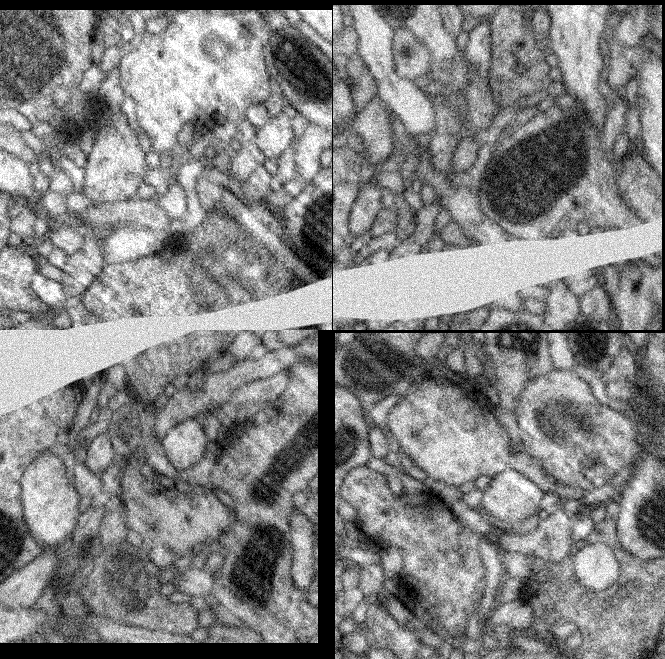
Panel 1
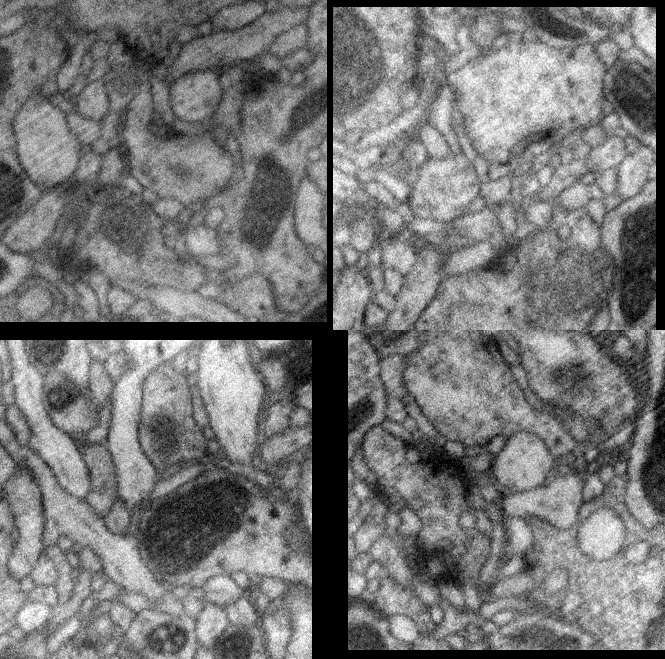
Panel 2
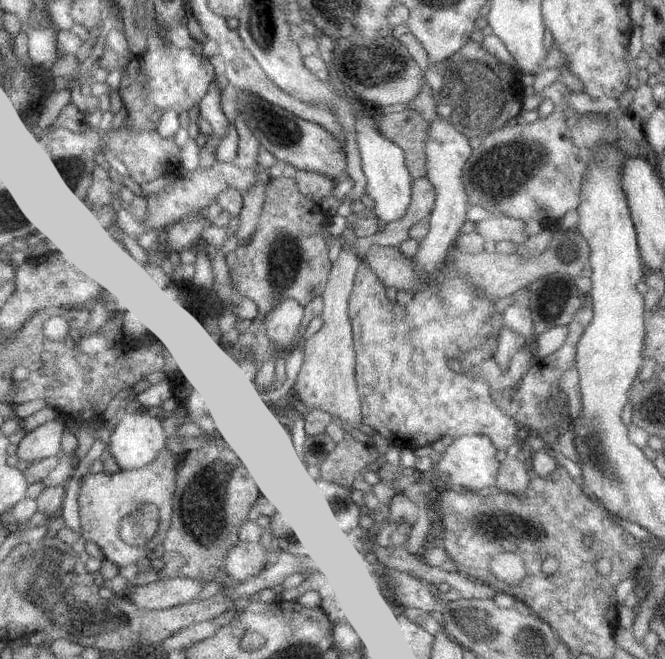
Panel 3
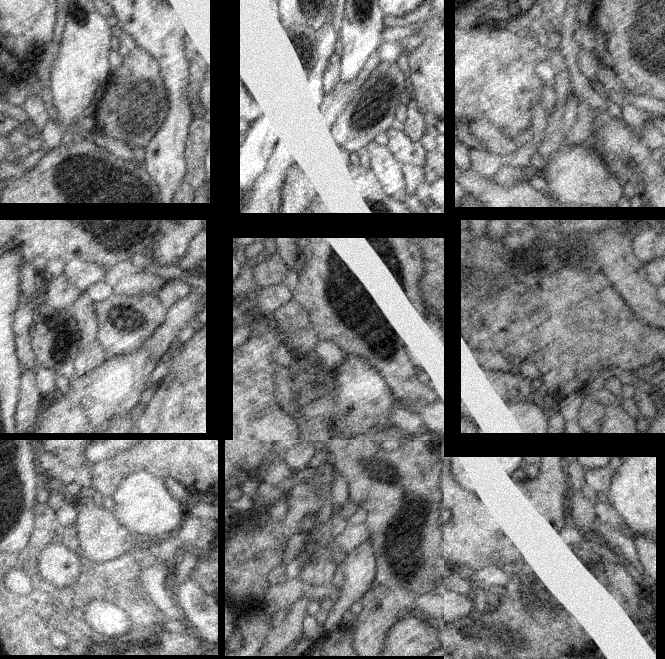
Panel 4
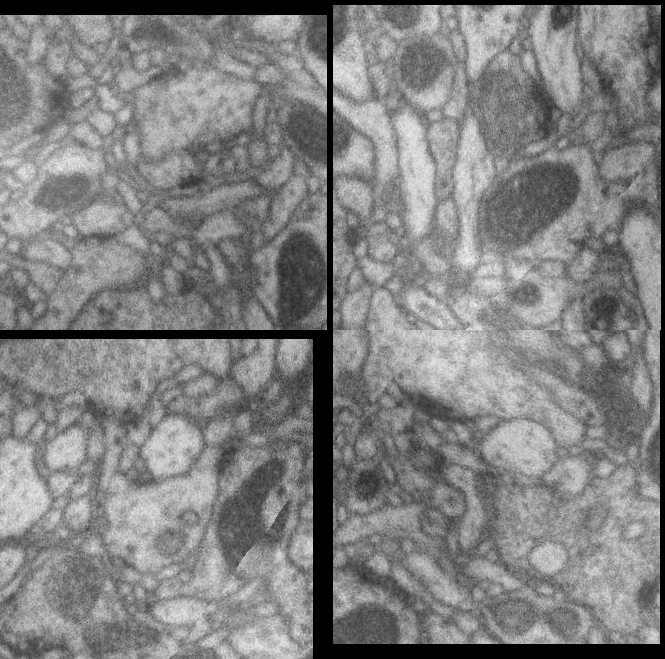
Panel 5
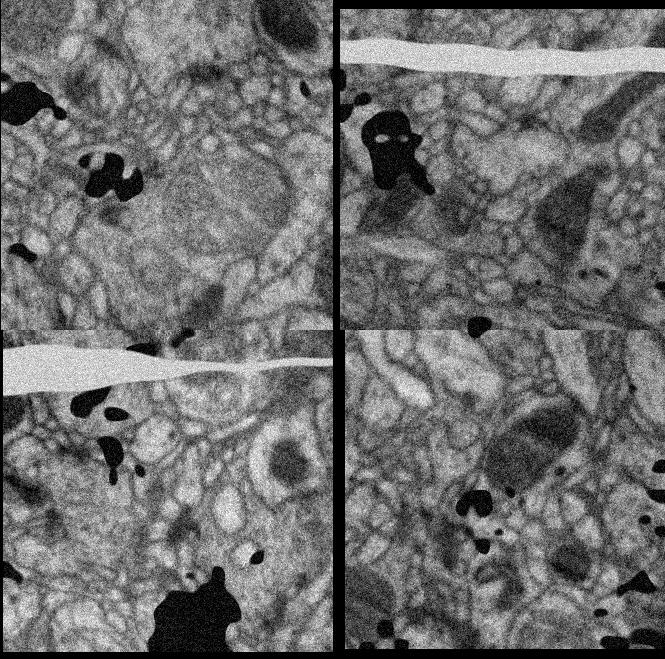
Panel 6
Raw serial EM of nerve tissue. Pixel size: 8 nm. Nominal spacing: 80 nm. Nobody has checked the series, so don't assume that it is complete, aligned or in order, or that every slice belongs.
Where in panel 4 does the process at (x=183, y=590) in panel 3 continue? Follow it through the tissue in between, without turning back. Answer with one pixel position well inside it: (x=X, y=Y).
(x=444, y=606)

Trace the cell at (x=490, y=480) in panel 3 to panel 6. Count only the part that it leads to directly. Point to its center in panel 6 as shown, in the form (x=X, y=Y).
(x=153, y=440)

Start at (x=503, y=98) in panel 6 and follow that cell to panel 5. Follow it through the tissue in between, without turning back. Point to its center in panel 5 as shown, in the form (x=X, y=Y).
(x=173, y=448)

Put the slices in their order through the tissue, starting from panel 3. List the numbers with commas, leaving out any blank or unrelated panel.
3, 5, 4, 2, 1, 6

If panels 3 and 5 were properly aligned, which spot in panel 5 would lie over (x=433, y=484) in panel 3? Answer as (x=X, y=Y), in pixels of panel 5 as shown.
(x=477, y=463)

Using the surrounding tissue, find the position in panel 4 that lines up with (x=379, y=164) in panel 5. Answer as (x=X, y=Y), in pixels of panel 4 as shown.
(x=285, y=168)

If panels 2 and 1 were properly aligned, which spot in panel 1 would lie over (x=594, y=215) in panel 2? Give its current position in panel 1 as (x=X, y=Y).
(x=270, y=209)

